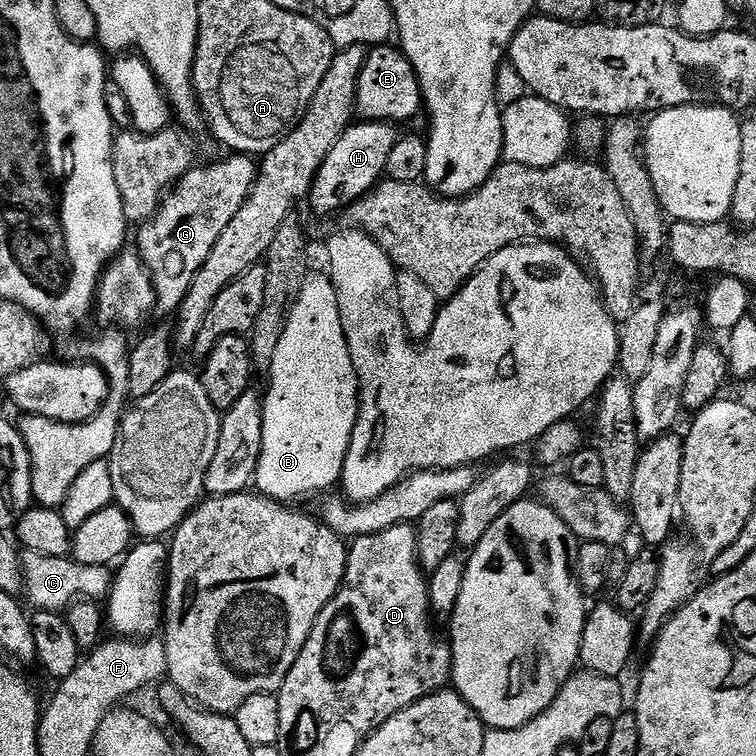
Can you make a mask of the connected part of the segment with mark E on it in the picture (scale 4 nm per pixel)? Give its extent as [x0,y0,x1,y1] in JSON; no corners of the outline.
[355,46,422,121]

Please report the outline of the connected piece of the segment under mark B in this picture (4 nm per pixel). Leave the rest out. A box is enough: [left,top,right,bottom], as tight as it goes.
[254,275,360,502]

